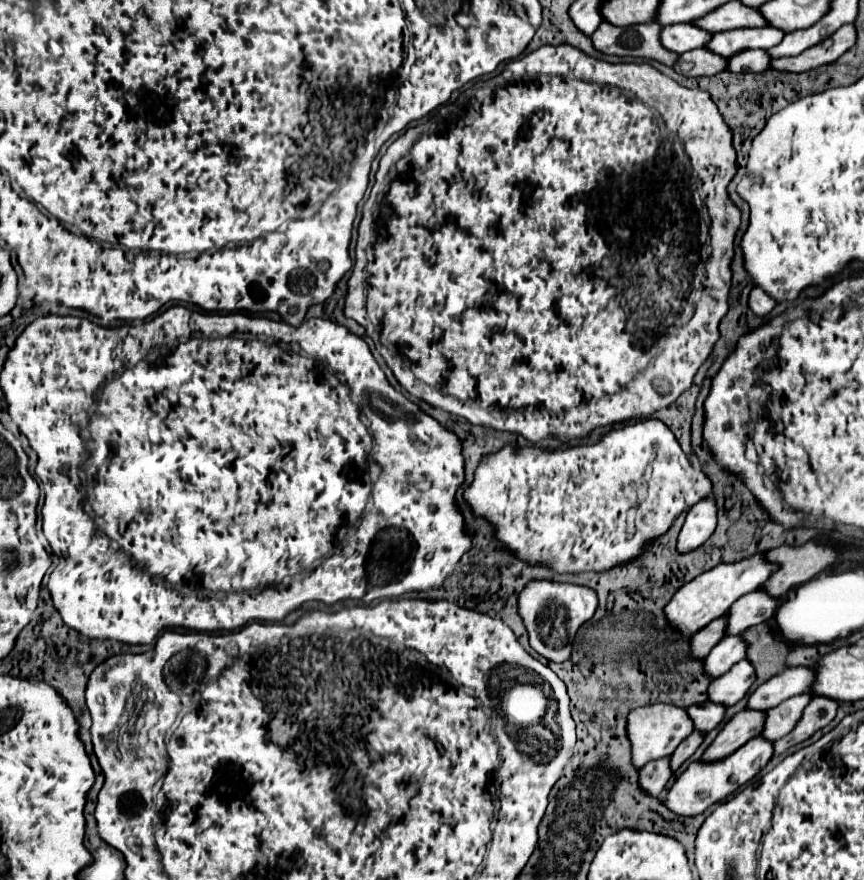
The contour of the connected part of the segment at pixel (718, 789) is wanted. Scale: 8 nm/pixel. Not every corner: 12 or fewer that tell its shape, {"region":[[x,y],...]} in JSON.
{"region":[[757,735],[719,761],[695,761],[665,793],[699,815],[753,779],[775,753]]}

